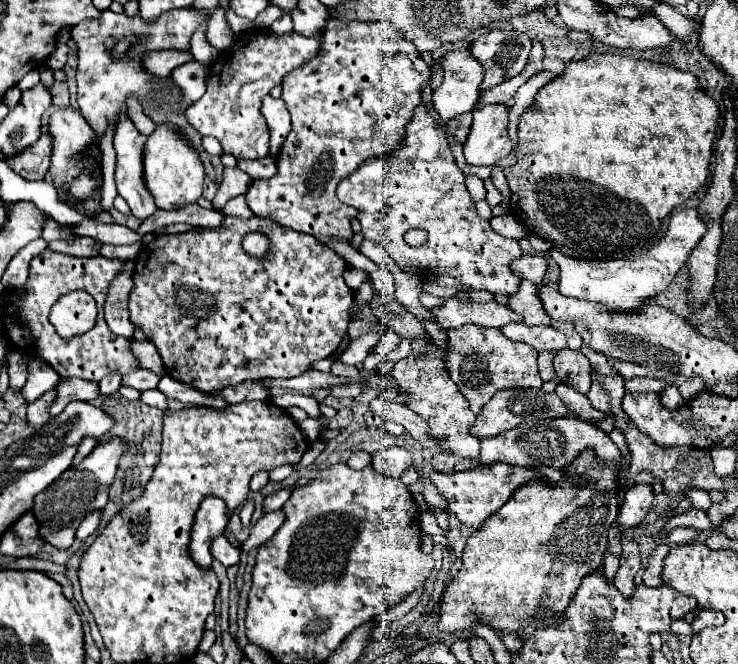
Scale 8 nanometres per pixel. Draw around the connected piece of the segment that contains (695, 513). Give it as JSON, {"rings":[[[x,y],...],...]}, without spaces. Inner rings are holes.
{"rings":[[[691,509],[688,512],[670,519],[660,534],[656,534],[656,540],[664,540],[666,534],[675,527],[693,527],[700,531],[711,531],[713,526],[703,510]]]}

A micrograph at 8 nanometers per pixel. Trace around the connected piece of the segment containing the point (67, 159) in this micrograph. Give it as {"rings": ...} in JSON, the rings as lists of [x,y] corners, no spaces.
{"rings":[[[66,106],[50,116],[48,132],[52,136],[50,176],[58,194],[64,196],[64,188],[80,168],[76,162],[72,162],[72,158],[88,148],[92,140],[92,128],[88,126],[80,110]]]}

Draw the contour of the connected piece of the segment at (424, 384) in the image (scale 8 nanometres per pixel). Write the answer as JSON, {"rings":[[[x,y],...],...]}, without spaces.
{"rings":[[[426,334],[424,340],[412,340],[410,354],[398,360],[390,374],[408,394],[406,406],[410,406],[416,414],[420,414],[428,422],[430,436],[440,438],[444,450],[452,450],[452,454],[462,458],[476,458],[480,454],[480,440],[468,432],[468,426],[474,422],[476,414],[468,408],[468,400],[464,400],[460,388],[456,388],[452,378],[448,378],[448,372],[444,368],[446,354],[448,344],[444,344],[444,348],[438,348],[434,344],[434,338]]]}

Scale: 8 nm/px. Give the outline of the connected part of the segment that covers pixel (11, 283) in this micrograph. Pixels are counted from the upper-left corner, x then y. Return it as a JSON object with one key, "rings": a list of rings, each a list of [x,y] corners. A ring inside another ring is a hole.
{"rings":[[[36,240],[32,244],[26,244],[8,264],[4,276],[2,276],[2,286],[4,288],[18,288],[26,282],[28,269],[32,258],[36,258],[40,252],[44,252],[44,240]]]}

